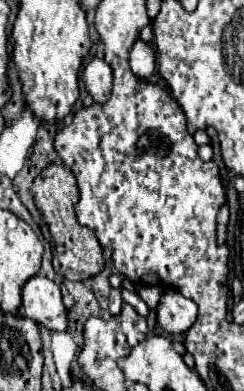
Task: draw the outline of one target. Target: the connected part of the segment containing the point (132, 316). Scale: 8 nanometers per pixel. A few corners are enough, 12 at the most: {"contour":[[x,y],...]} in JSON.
{"contour":[[132,305],[122,307],[120,323],[134,347],[146,339],[146,319]]}

